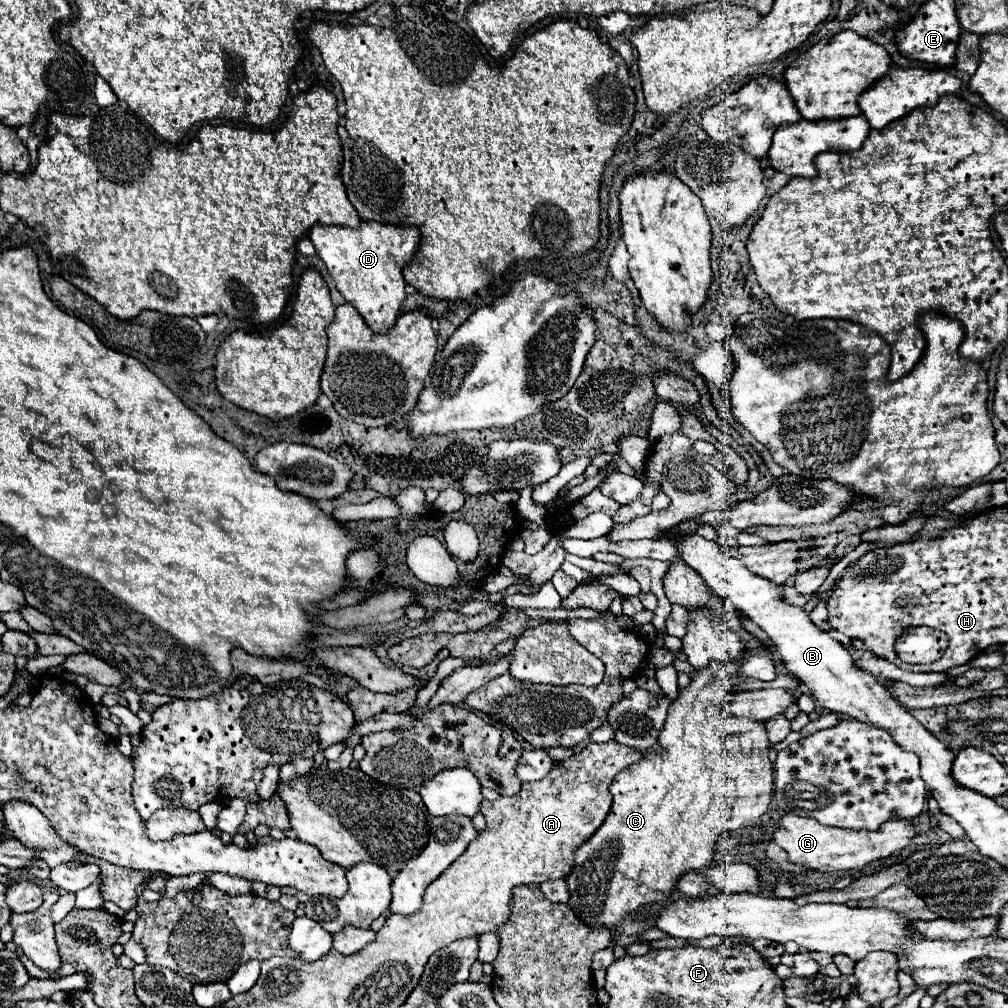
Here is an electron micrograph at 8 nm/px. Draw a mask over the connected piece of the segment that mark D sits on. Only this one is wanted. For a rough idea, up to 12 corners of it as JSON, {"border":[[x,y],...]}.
{"border":[[313,226],[345,302],[387,334],[407,296],[415,226]]}

